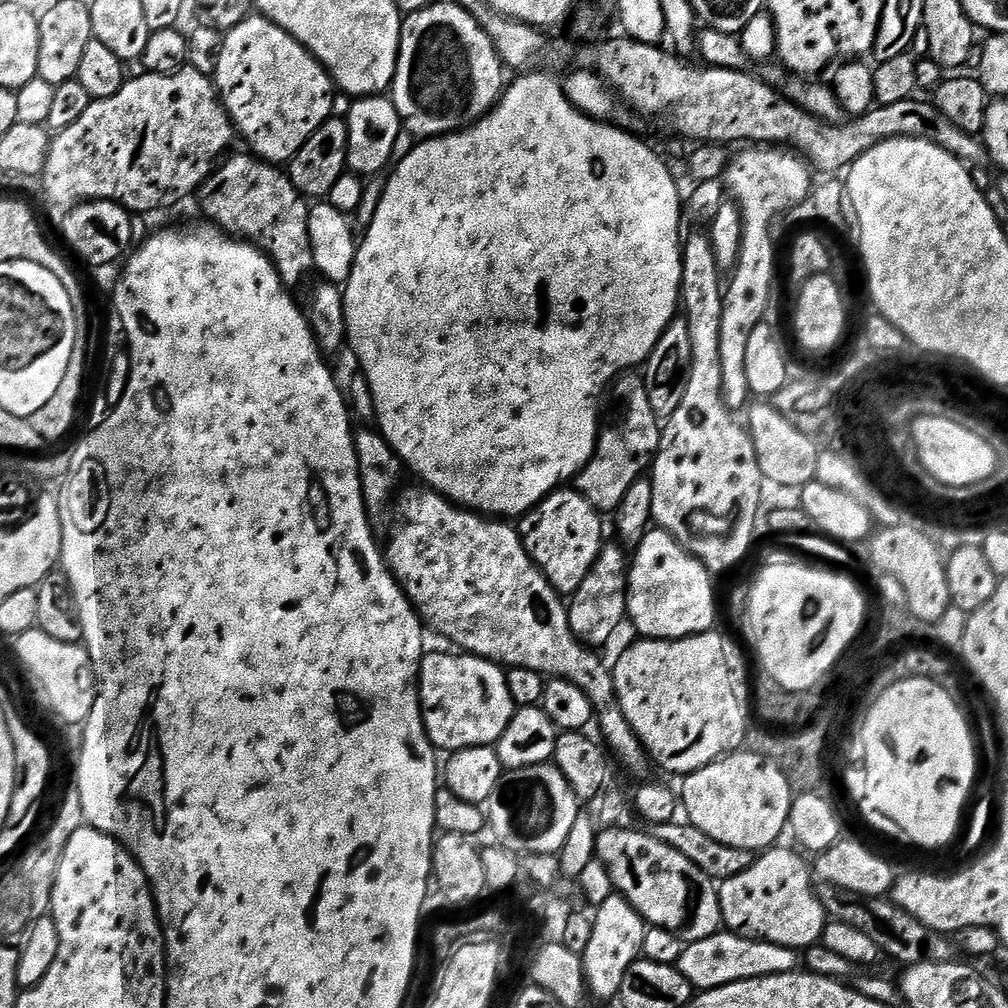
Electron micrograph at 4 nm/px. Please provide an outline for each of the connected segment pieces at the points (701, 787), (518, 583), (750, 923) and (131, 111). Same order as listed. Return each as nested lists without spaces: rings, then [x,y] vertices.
[[[751,750],[733,752],[731,756],[724,756],[710,766],[683,777],[682,784],[684,784],[682,808],[683,811],[684,808],[688,811],[687,823],[728,847],[759,853],[761,850],[771,849],[779,841],[776,839],[789,827],[794,799],[792,783],[786,779],[778,765],[758,752]]]
[[[423,490],[424,492],[416,492],[404,504],[404,521],[396,528],[396,533],[388,540],[388,548],[386,544],[386,563],[392,569],[392,575],[396,578],[396,583],[404,590],[404,595],[408,597],[413,608],[416,609],[417,616],[429,629],[432,628],[436,632],[441,632],[448,640],[453,640],[457,644],[457,649],[463,650],[465,653],[473,656],[481,656],[484,660],[491,660],[492,663],[503,666],[505,669],[525,668],[526,670],[534,670],[545,678],[557,678],[569,680],[574,686],[578,686],[578,690],[582,690],[586,694],[586,698],[590,698],[592,708],[596,717],[596,724],[600,726],[603,738],[606,740],[605,745],[611,752],[611,755],[618,758],[621,766],[626,770],[627,774],[636,779],[636,782],[642,782],[649,779],[650,766],[652,767],[652,759],[644,748],[640,737],[629,726],[629,722],[625,715],[621,712],[621,704],[617,698],[616,686],[613,682],[612,668],[604,665],[603,660],[597,655],[587,644],[580,642],[574,633],[571,632],[570,618],[568,617],[569,605],[566,603],[565,597],[557,592],[555,586],[545,578],[543,572],[537,568],[536,563],[528,557],[528,552],[524,548],[524,541],[520,538],[520,533],[515,527],[512,528],[511,523],[505,522],[500,518],[489,518],[487,515],[479,512],[471,511],[463,506],[457,506],[450,500],[445,500],[438,492],[431,490]]]
[[[773,847],[757,855],[748,869],[742,870],[740,874],[734,874],[719,885],[722,924],[725,929],[747,936],[750,940],[765,940],[783,948],[807,950],[821,943],[826,925],[825,905],[821,897],[819,895],[816,897],[816,892],[812,889],[814,876],[809,865],[808,868],[804,865],[805,857],[799,851],[791,852],[788,848],[780,847]]]
[[[187,64],[171,75],[131,77],[117,94],[93,101],[77,122],[55,133],[42,173],[49,198],[63,206],[108,200],[137,214],[170,208],[191,193],[193,195],[213,173],[214,168],[208,164],[229,148],[236,131],[220,103],[211,77],[192,67]]]

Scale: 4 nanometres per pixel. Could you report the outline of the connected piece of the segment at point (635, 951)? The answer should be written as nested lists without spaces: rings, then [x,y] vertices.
[[[620,898],[599,905],[594,919],[594,934],[582,957],[582,976],[588,979],[589,990],[598,999],[615,1001],[620,994],[622,978],[626,978],[626,970],[630,970],[632,963],[641,955],[646,921]]]

